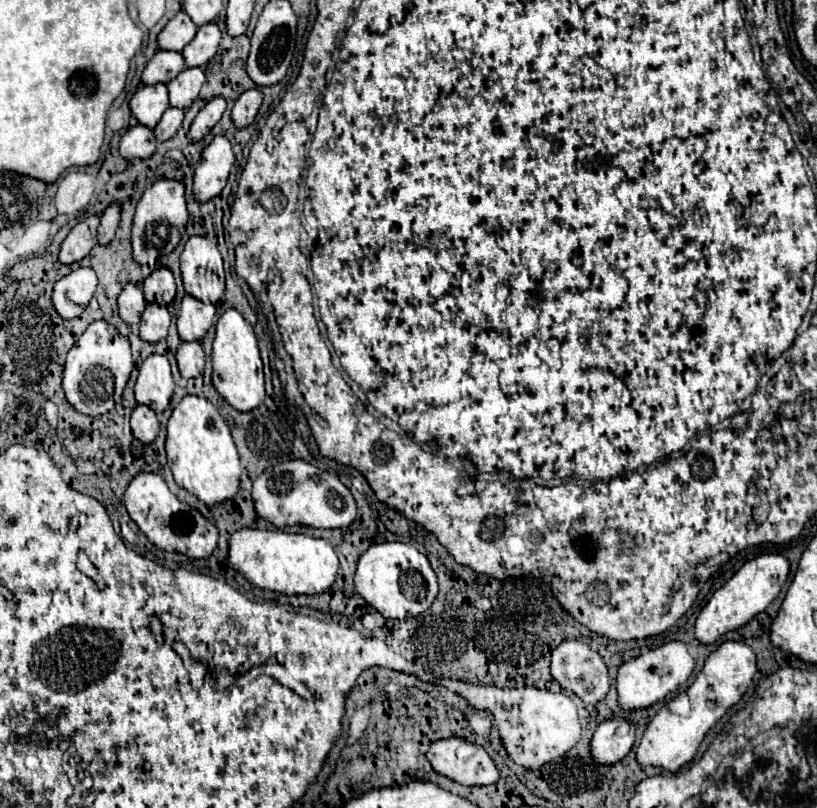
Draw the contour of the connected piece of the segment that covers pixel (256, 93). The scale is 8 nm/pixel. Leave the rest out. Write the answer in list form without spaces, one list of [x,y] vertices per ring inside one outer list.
[[[252,88],[252,90],[246,90],[236,100],[236,104],[232,108],[232,120],[234,120],[236,128],[246,128],[252,124],[254,116],[258,114],[258,110],[262,106],[262,98],[264,98],[264,94],[258,88]]]

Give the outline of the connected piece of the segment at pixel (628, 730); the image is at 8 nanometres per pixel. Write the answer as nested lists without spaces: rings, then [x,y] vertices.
[[[612,716],[598,724],[592,738],[592,756],[598,764],[616,764],[632,748],[636,740],[636,726],[620,716]]]

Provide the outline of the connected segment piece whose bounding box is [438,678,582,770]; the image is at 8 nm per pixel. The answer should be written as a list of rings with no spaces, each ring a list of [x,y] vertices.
[[[440,680],[448,690],[464,696],[472,708],[490,710],[494,714],[496,726],[500,730],[502,742],[510,758],[530,770],[540,768],[546,762],[552,762],[564,756],[582,734],[578,712],[574,702],[566,694],[554,694],[538,688],[496,688],[488,684],[468,684],[462,680]]]

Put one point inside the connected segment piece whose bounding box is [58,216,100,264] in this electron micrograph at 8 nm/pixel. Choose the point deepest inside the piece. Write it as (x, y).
(82, 239)

